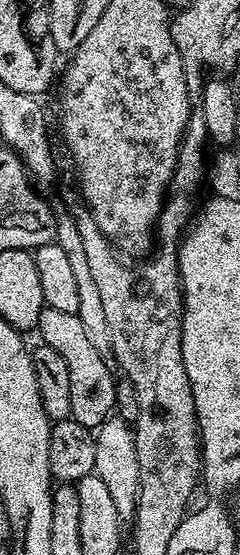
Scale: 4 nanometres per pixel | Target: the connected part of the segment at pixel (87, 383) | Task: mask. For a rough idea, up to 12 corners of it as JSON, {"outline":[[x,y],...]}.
{"outline":[[45,306],[38,334],[70,368],[71,421],[113,417],[117,379],[74,312]]}

